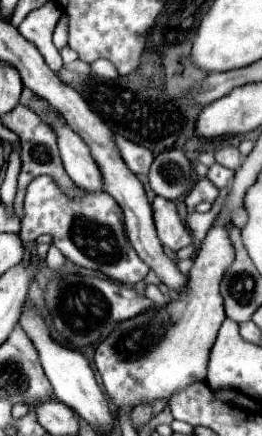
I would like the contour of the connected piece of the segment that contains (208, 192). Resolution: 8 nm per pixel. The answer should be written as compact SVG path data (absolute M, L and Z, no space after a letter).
M200 177L196 183L194 183L194 187L190 189L190 193L186 195L186 205L188 207L196 207L198 203L202 203L202 201L214 201L218 197L218 189L208 181L208 179L204 179L204 177Z

